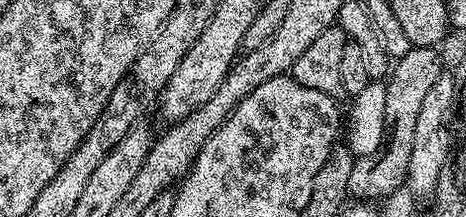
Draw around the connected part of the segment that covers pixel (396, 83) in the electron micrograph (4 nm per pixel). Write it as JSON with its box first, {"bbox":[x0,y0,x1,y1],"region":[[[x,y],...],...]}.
{"bbox":[349,47,444,201],"region":[[[412,47],[411,51],[405,53],[400,59],[394,60],[385,82],[385,125],[387,136],[383,144],[375,153],[360,155],[353,165],[353,173],[349,176],[349,192],[359,201],[382,201],[388,195],[392,195],[398,187],[407,182],[407,170],[409,169],[409,157],[413,149],[413,132],[417,129],[417,117],[421,114],[421,101],[425,101],[425,93],[437,81],[439,75],[444,74],[443,59],[440,52],[433,47]]]}

